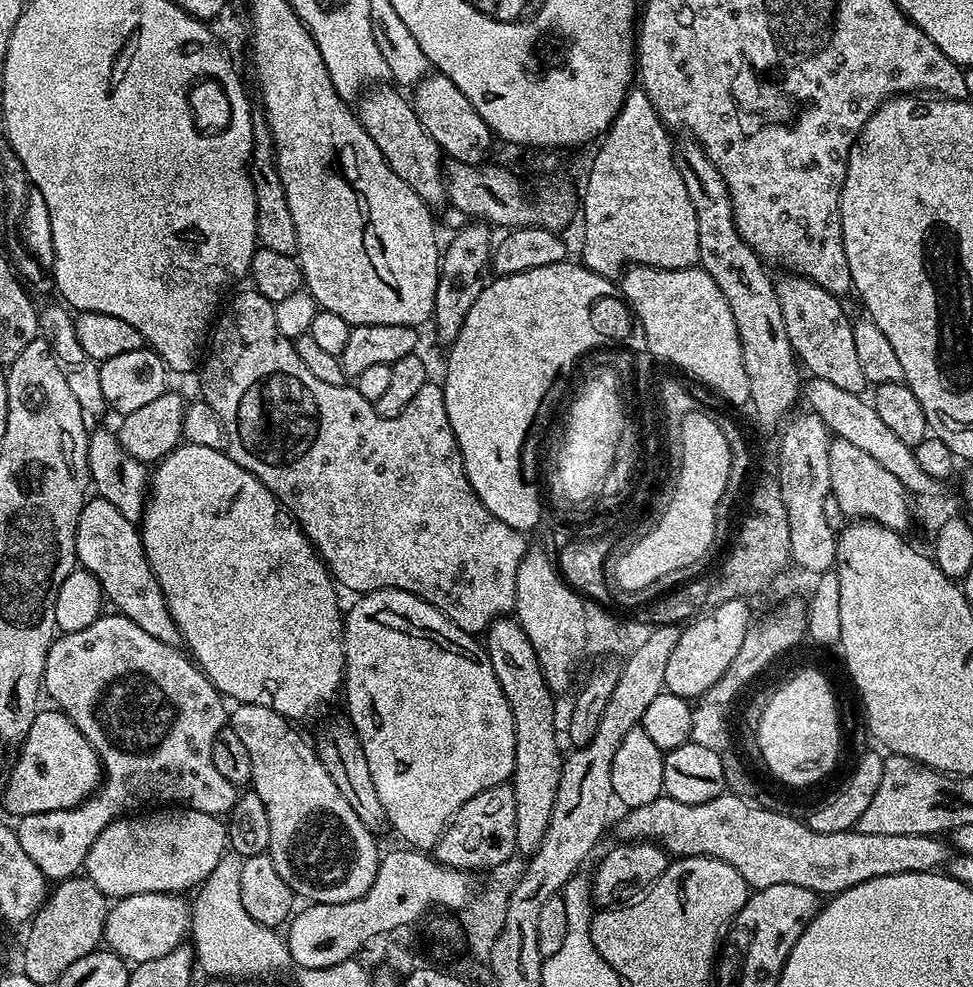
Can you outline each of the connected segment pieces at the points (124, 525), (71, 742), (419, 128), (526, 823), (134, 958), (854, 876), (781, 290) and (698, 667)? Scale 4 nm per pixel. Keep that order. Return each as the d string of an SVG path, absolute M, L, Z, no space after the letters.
M92 498L87 501L78 518L76 531L76 559L84 559L92 552L92 544L108 544L104 548L104 556L89 558L87 567L98 580L103 595L110 601L119 615L130 618L146 634L154 634L162 642L175 645L178 640L176 623L168 612L168 603L158 586L156 576L144 553L144 543L140 540L139 527L133 521L122 518L118 506L110 506L102 498Z
M41 710L36 713L34 726L30 726L30 734L26 734L23 744L19 745L16 761L8 772L8 785L4 788L4 808L15 814L31 814L34 812L53 812L76 808L87 800L102 784L102 761L94 746L72 724L69 716L59 710Z
M386 82L377 83L359 97L360 124L366 134L374 138L374 146L382 150L382 158L386 158L390 170L394 170L394 174L398 174L398 178L402 178L402 182L406 182L406 186L410 186L410 190L418 194L418 198L422 198L430 206L444 204L448 199L448 185L438 142L434 142L434 138L426 134L422 122L418 122L409 97L389 86L391 85Z
M511 615L501 616L486 629L486 647L490 666L494 666L494 674L502 686L502 694L506 694L506 702L510 702L510 710L514 714L514 734L516 749L514 750L514 770L511 785L516 803L516 852L531 857L538 850L546 830L550 826L550 814L554 810L554 798L558 794L562 751L556 745L556 700L557 697L548 689L546 678L542 674L542 666L538 662L538 654L534 654L534 646L530 646L530 638L526 638L526 630Z
M140 893L117 899L109 907L108 917L102 926L104 940L109 949L121 960L133 965L162 958L185 943L190 932L192 914L189 901L177 893Z
M662 794L646 806L623 813L619 839L655 842L676 858L718 858L734 866L753 889L793 884L806 886L817 894L845 892L850 886L890 874L935 872L950 859L949 841L939 835L862 834L855 830L822 834L803 819L795 820L776 811L731 794L701 804L678 802Z
M784 274L781 280L775 281L775 286L786 322L786 338L790 338L797 361L807 371L809 368L815 378L826 378L826 382L842 390L863 393L866 381L854 347L853 321L844 313L841 297L830 294L813 280L795 274Z
M744 598L722 602L711 610L697 615L681 631L678 646L674 646L670 662L666 662L664 687L667 691L674 693L675 696L700 698L722 678L722 674L726 674L730 662L734 662L738 649L742 647L742 638L746 638L754 620L751 610L748 609L748 603L749 601Z

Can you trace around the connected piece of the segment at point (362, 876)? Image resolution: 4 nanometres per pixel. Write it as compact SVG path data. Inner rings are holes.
M236 704L230 712L230 726L234 730L234 734L238 734L238 739L245 744L246 750L250 754L250 766L252 767L250 788L251 791L258 794L258 798L262 798L262 806L266 806L266 818L270 818L270 842L266 854L274 862L274 870L278 870L278 874L282 874L282 882L286 882L286 886L290 886L297 897L305 896L305 901L313 904L341 904L365 896L376 880L376 871L382 855L381 849L376 849L376 840L372 837L375 835L360 821L358 814L354 814L350 802L346 802L346 798L342 798L338 786L334 786L334 778L330 778L330 774L326 774L326 766L316 755L315 747L309 741L307 744L300 737L300 732L296 729L299 727L294 726L293 721L266 706Z

